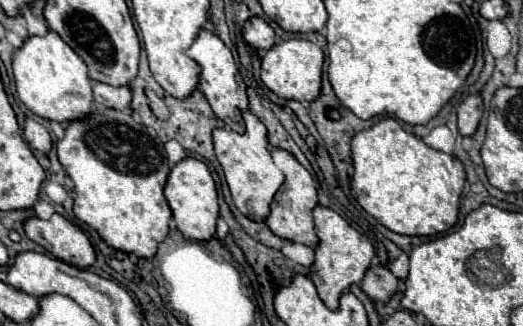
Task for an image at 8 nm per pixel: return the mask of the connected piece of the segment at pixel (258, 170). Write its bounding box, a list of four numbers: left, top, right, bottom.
[213,111,285,221]

